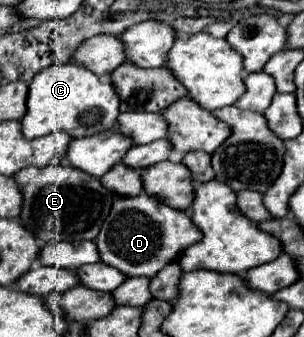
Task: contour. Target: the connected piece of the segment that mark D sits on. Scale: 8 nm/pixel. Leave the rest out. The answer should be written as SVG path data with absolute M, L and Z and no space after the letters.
M145 192L139 196L125 196L113 202L113 208L103 222L103 228L95 240L101 262L117 268L127 278L147 276L153 278L163 266L177 260L185 248L199 242L203 238L201 230L195 228L189 214L183 210L169 208L167 204L147 196Z

